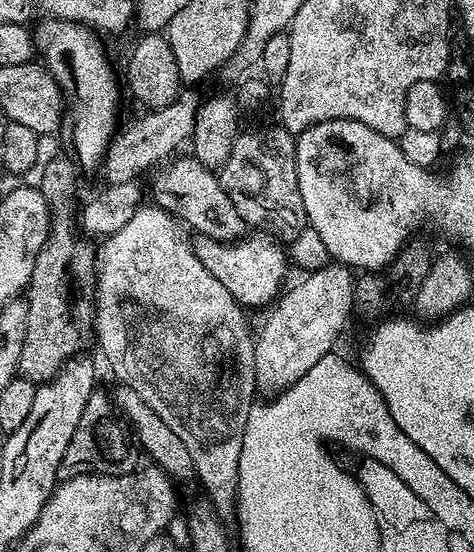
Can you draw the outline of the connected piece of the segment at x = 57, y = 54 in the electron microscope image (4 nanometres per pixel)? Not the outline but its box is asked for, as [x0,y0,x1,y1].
[33,16,121,171]

